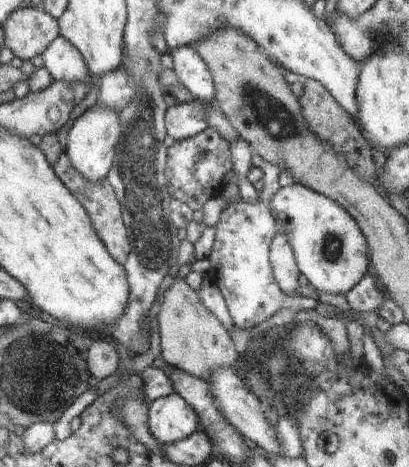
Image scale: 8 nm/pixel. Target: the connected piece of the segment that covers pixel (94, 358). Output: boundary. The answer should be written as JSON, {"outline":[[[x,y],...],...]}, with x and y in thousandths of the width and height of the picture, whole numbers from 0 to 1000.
{"outline":[[[240,724],[218,734],[213,782],[222,805],[240,816],[284,799],[291,788],[291,771],[279,730]]]}

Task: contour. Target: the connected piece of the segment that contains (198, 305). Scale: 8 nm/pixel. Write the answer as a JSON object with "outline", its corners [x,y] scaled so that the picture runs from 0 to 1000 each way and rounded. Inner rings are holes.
{"outline":[[[413,593],[391,625],[401,636],[384,677],[389,719],[394,724],[394,771],[425,782],[479,809],[511,814],[516,792],[531,786],[577,790],[584,758],[543,692],[509,664],[489,642],[487,630],[452,597]]]}

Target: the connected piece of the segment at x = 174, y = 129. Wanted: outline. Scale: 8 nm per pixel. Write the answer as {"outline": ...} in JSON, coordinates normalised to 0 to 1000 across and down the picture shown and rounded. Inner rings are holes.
{"outline":[[[479,212],[469,218],[423,223],[403,240],[403,276],[428,302],[479,291],[511,270],[501,231],[521,223],[499,223]]]}

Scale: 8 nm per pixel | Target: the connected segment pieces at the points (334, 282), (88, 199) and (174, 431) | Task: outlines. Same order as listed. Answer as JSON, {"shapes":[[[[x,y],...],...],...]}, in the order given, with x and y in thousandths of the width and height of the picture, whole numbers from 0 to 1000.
{"shapes":[[[[714,392],[667,415],[663,452],[680,499],[694,501],[714,529],[731,580],[773,621],[846,630],[900,587],[897,514],[861,460],[819,428]]],[[[154,325],[147,332],[147,338],[139,338],[137,347],[125,353],[137,377],[152,388],[152,394],[183,418],[191,433],[198,433],[198,439],[220,465],[235,501],[264,533],[267,548],[301,570],[311,559],[320,527],[308,482],[301,478],[293,433],[289,433],[281,407],[274,403],[267,385],[262,381],[244,390],[205,385],[205,381],[196,377],[196,366],[186,364],[183,355],[176,355],[171,340],[159,325]]],[[[425,839],[369,861],[362,895],[372,934],[399,949],[435,946],[484,921],[479,880]]]]}

